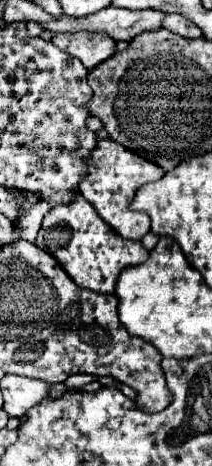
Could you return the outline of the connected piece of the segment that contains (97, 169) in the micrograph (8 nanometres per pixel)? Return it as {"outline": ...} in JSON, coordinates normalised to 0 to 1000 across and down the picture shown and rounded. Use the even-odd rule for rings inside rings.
{"outline":[[[476,298],[458,307],[458,320],[439,320],[429,337],[401,341],[401,354],[410,354],[410,376],[401,388],[382,388],[373,397],[373,414],[458,448],[486,474],[514,479],[524,491],[590,513],[656,517],[684,500],[703,500],[712,487],[703,461],[618,448],[618,431],[665,397],[759,384],[778,367],[750,354],[722,354],[712,345],[684,345],[646,328],[590,320],[571,307],[533,298]]]}

